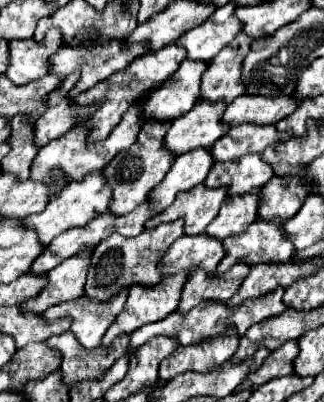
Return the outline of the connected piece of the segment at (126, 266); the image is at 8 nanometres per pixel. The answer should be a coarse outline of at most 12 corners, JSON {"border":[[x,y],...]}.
{"border":[[175,220],[119,234],[91,254],[85,296],[157,286],[159,264],[183,234]]}

